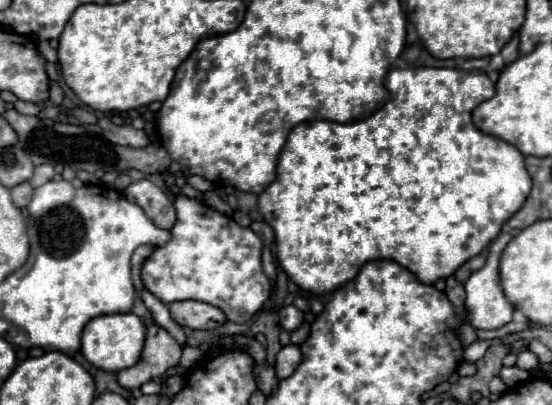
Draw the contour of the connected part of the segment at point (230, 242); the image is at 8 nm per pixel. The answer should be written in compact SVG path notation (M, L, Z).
M177 195L175 209L177 223L171 229L169 243L155 249L143 261L141 279L145 289L165 305L197 299L219 307L233 323L251 321L269 299L271 291L269 279L261 267L261 237L199 199Z

